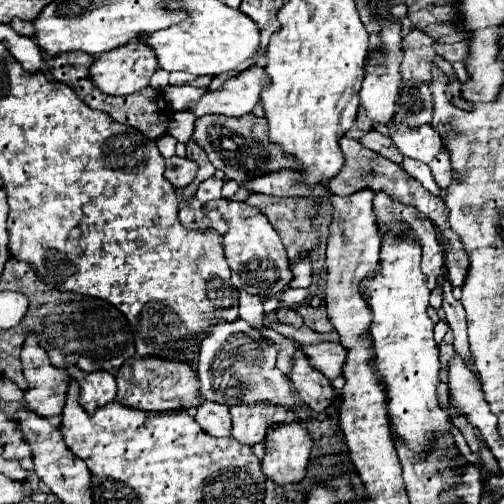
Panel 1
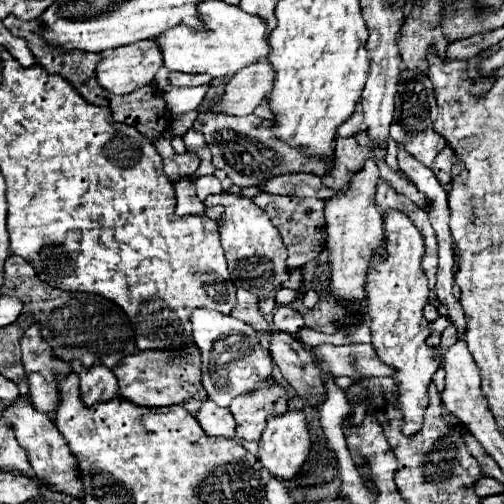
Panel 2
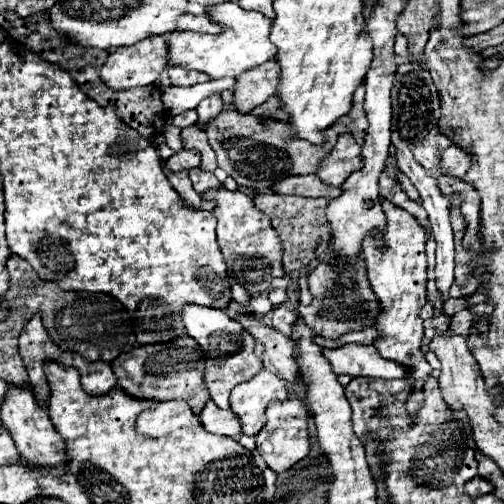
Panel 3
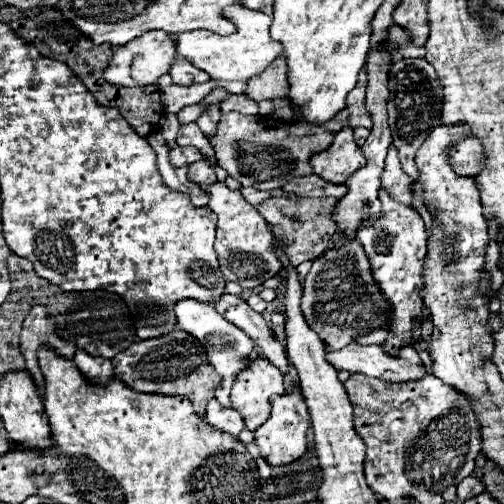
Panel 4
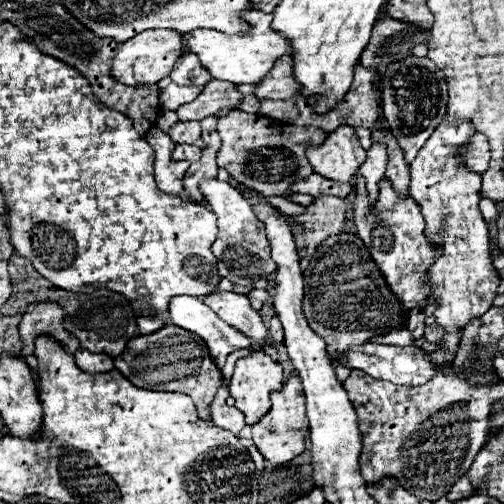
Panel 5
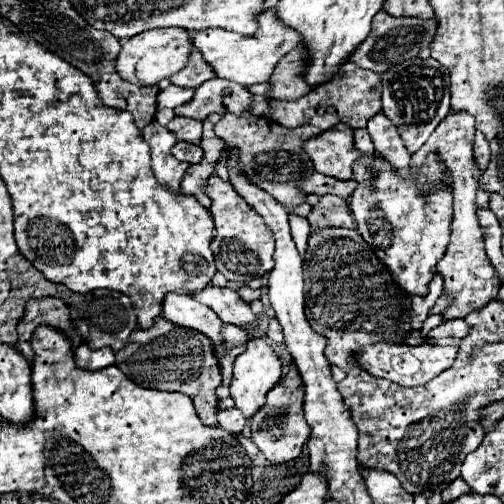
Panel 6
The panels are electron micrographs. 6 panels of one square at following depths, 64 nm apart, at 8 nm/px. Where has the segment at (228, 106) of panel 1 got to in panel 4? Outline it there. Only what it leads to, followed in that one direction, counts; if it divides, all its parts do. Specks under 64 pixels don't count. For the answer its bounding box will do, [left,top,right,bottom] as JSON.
[246,58,288,102]

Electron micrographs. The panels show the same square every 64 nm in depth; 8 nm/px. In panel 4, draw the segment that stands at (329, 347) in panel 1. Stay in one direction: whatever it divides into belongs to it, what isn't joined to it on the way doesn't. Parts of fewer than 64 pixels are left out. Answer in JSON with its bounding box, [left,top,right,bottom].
[326,342,428,382]

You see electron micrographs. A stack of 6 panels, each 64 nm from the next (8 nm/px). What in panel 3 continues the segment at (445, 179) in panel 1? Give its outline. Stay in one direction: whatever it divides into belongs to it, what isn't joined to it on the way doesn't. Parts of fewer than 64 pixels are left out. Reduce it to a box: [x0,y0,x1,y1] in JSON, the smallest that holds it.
[440,144,470,178]

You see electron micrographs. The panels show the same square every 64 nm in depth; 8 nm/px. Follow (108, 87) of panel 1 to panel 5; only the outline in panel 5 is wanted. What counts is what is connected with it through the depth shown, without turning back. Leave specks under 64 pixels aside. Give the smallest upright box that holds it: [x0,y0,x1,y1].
[112,30,184,86]

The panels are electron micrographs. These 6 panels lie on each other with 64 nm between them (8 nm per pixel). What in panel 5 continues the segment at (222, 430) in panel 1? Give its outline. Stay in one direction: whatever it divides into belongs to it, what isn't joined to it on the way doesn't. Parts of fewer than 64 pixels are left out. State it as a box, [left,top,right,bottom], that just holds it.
[210,385,246,434]

